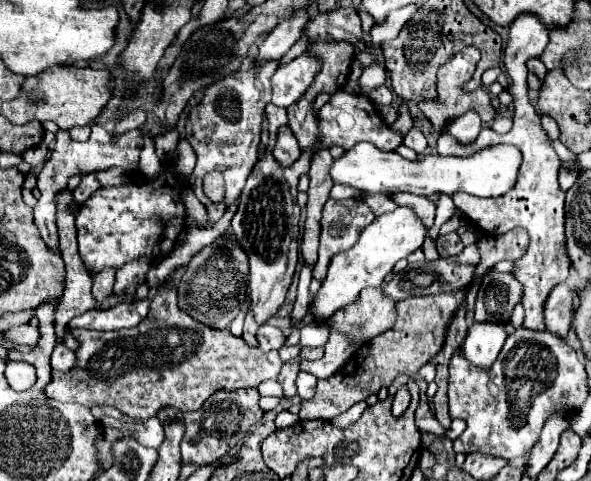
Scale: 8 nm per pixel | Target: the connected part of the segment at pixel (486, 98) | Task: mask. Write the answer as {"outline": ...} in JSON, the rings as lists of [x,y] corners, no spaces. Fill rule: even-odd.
{"outline":[[[464,47],[462,53],[458,53],[456,57],[452,57],[446,65],[442,65],[442,67],[438,69],[438,101],[420,103],[422,115],[432,123],[434,129],[440,129],[440,127],[444,129],[444,127],[448,127],[448,123],[450,123],[454,117],[464,115],[466,111],[476,111],[476,113],[482,117],[484,125],[494,119],[494,107],[490,105],[490,95],[488,95],[484,89],[476,89],[474,93],[464,93],[464,91],[462,91],[462,85],[472,79],[478,61],[480,61],[480,51],[478,51],[476,47]]]}

